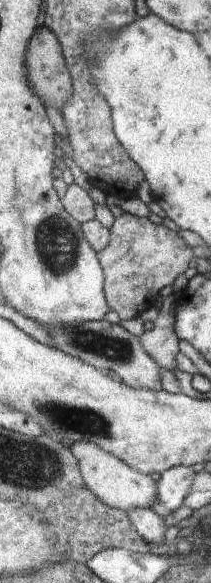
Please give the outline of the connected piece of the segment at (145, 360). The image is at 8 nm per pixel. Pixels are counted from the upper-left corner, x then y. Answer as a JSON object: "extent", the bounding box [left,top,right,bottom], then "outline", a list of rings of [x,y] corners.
{"extent":[35,320,162,391],"outline":[[[107,320],[94,322],[85,321],[83,323],[75,323],[75,325],[71,325],[71,323],[55,323],[55,325],[43,326],[41,323],[37,323],[37,321],[35,321],[35,323],[42,328],[44,327],[49,334],[51,338],[51,344],[47,344],[48,346],[51,345],[52,348],[59,349],[59,351],[62,351],[67,355],[75,356],[77,359],[91,364],[91,367],[96,367],[99,371],[114,376],[119,381],[126,383],[129,387],[153,391],[159,391],[159,389],[161,389],[162,383],[159,364],[155,363],[153,357],[151,357],[151,355],[145,351],[145,347],[143,347],[143,341],[141,341],[139,337],[131,335],[129,331],[125,331],[122,325],[113,325]]]}

